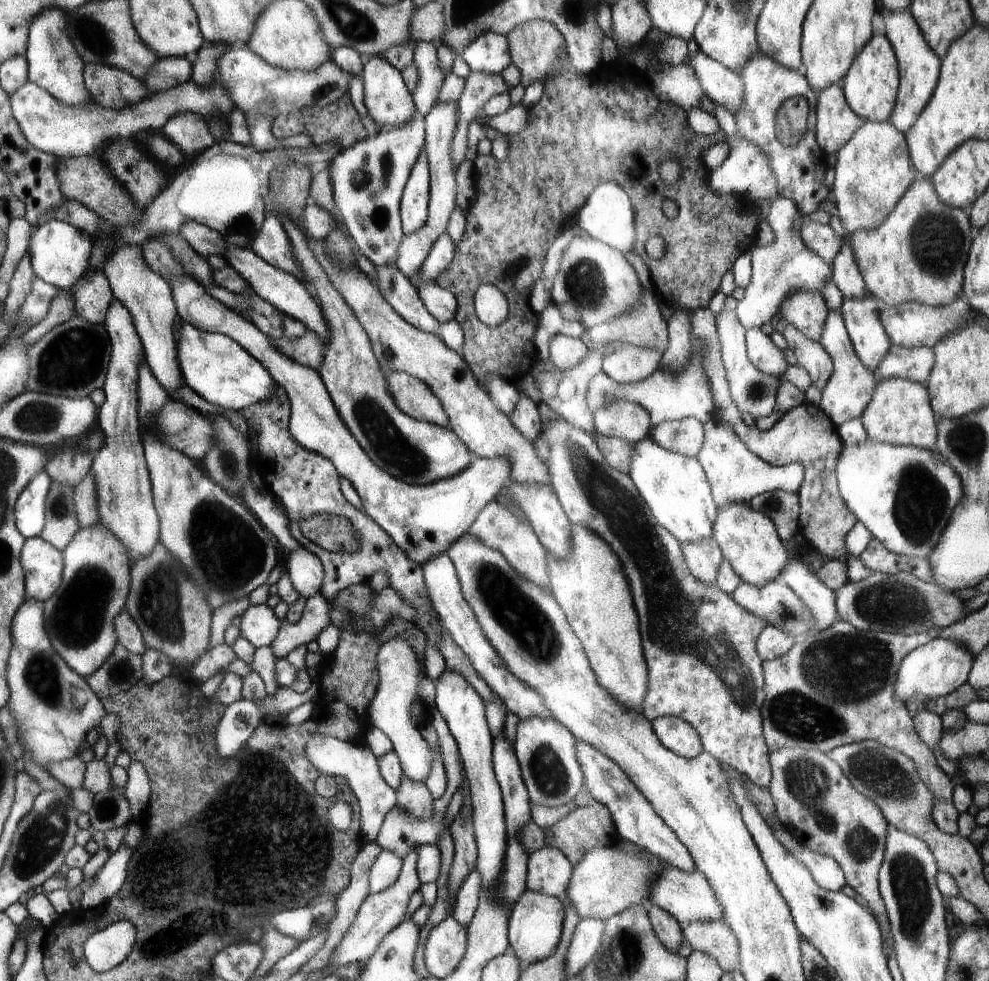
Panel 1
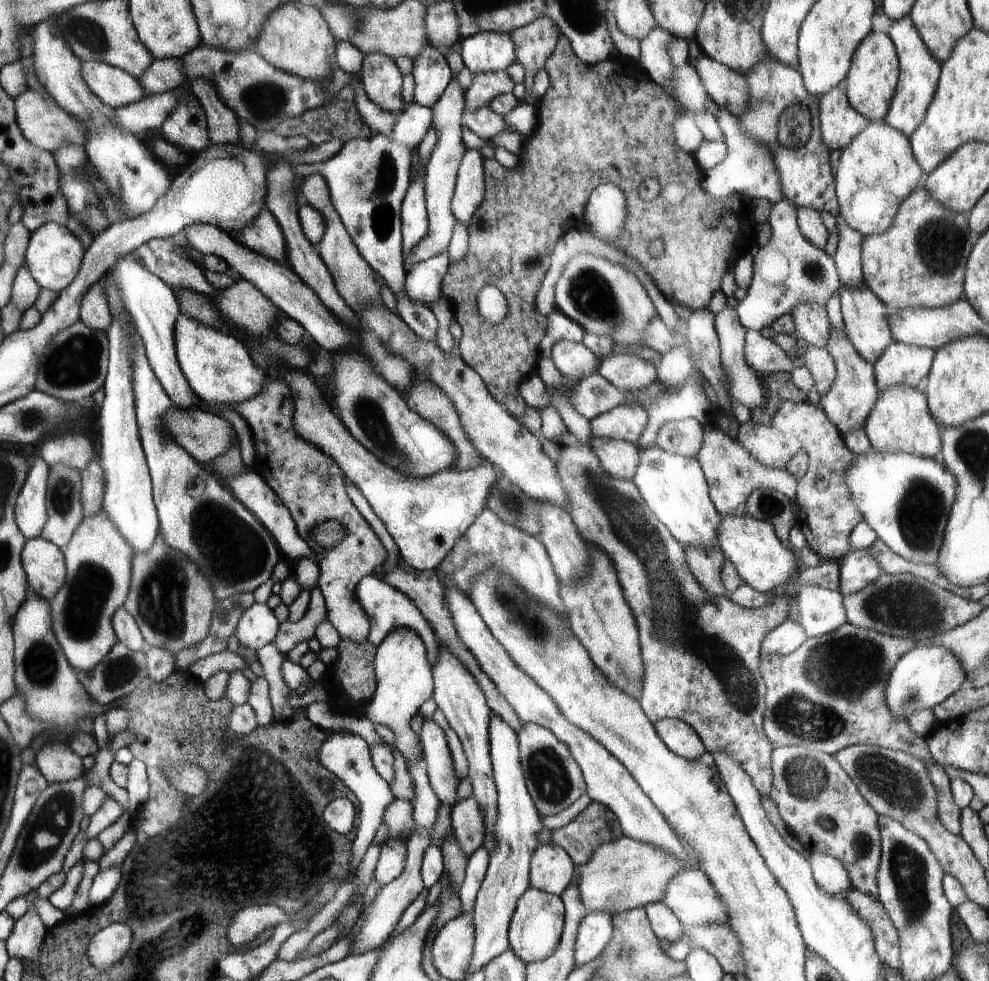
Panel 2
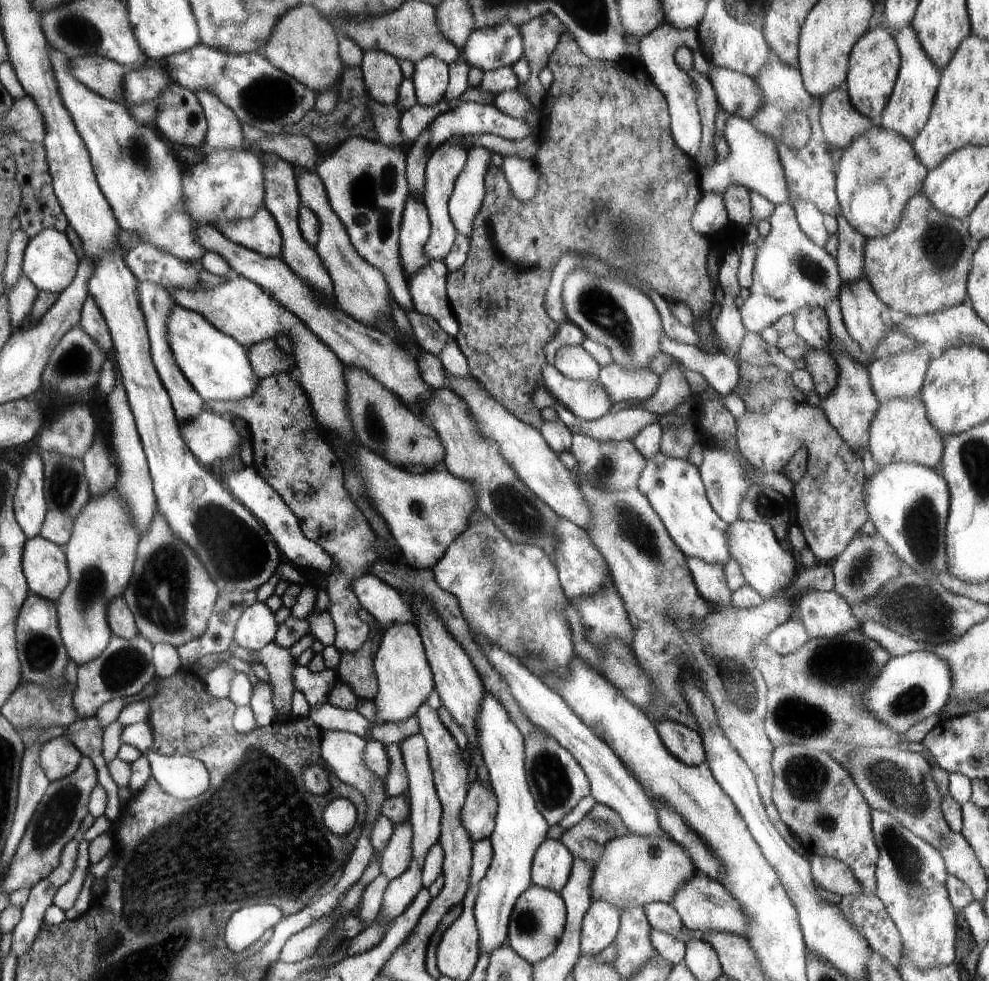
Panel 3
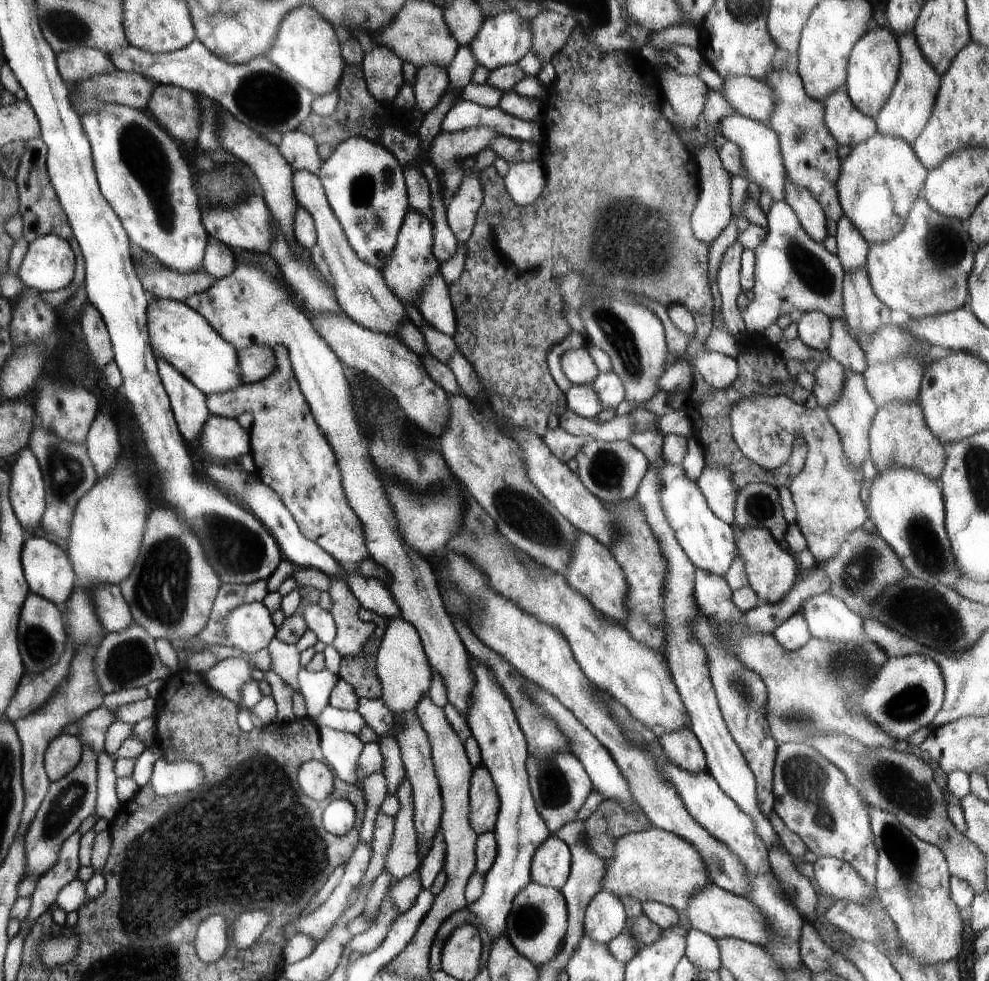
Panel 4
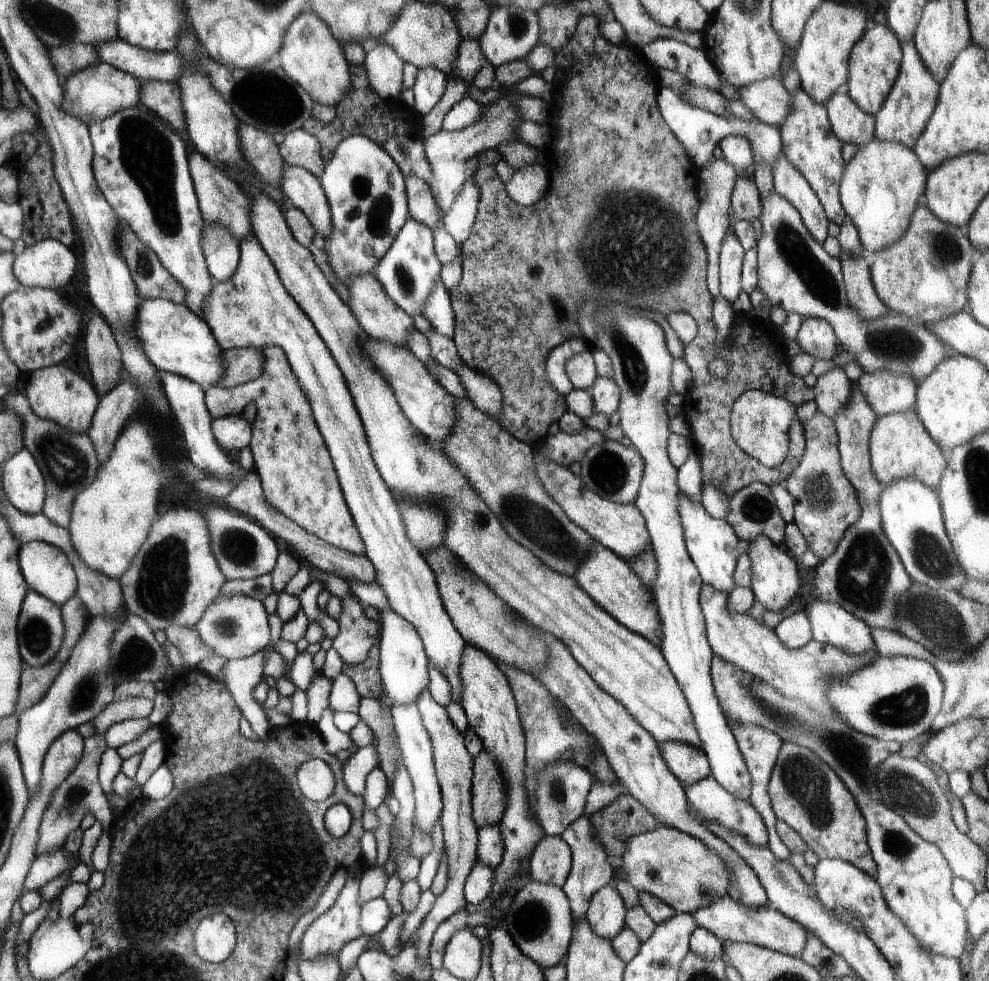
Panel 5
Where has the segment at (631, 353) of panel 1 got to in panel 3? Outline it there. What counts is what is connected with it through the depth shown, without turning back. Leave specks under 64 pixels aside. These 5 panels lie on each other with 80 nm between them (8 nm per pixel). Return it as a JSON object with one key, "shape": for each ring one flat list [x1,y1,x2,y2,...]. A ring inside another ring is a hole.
{"shape":[[614,362,600,369,600,384,603,385,613,403,622,400,644,401,659,387,660,377,650,369,631,373]]}

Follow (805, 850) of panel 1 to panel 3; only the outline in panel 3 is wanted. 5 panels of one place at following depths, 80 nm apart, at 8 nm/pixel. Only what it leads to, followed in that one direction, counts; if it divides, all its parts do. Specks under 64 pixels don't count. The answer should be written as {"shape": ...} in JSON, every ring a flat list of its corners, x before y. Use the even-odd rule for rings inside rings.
{"shape":[[813,855,810,861,813,880,828,892,840,894,842,897,864,892,852,869,842,861,820,855]]}

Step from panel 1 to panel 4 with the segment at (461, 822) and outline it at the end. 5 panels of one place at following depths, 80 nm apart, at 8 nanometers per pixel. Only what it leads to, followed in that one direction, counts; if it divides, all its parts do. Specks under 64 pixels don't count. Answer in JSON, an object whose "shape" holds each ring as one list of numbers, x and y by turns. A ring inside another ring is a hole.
{"shape":[[481,758,473,767,469,788,469,819,477,835,484,831,495,831,500,814,501,799,490,771]]}

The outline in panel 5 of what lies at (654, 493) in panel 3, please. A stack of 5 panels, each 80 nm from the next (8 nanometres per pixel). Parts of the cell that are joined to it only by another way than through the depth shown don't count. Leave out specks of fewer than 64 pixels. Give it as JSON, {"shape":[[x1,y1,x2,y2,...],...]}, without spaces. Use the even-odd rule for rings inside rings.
{"shape":[[681,494,679,503,681,523,685,528,686,544,689,555,701,573,701,579,706,585,714,587,716,591,729,595,735,590,735,572,738,560,738,540,736,530,724,519,714,519,705,511,701,504,692,503]]}

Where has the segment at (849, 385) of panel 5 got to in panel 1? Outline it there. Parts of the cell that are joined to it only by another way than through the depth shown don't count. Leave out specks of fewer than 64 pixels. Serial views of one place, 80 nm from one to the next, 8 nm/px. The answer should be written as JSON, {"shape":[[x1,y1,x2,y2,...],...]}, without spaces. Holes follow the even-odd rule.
{"shape":[[788,322,782,323,778,330,796,355,797,364,806,370,810,375,812,385,821,392,833,371,833,362,826,349,820,342,806,338,802,332]]}

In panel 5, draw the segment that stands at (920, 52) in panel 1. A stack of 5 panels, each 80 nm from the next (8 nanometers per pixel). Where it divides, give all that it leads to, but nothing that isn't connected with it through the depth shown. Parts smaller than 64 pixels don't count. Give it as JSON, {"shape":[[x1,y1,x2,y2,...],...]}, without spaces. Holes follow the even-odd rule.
{"shape":[[913,40,902,43,902,48,906,48,906,64,902,64,902,80,898,80,898,84,893,84,894,92,889,92,890,100,885,100,886,108,875,114,876,138,887,143,900,143,913,149,936,110,940,84,933,73,925,67]]}

